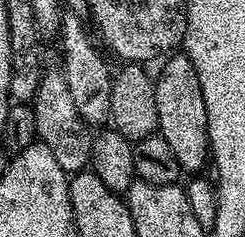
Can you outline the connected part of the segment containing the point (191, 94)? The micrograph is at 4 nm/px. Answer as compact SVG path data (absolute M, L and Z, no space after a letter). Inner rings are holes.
M185 52L171 53L162 64L162 71L154 78L157 133L167 142L182 172L205 171L202 169L205 168L206 162L208 166L211 153L208 108L204 108L204 92L200 92L200 76L196 76L196 68Z

